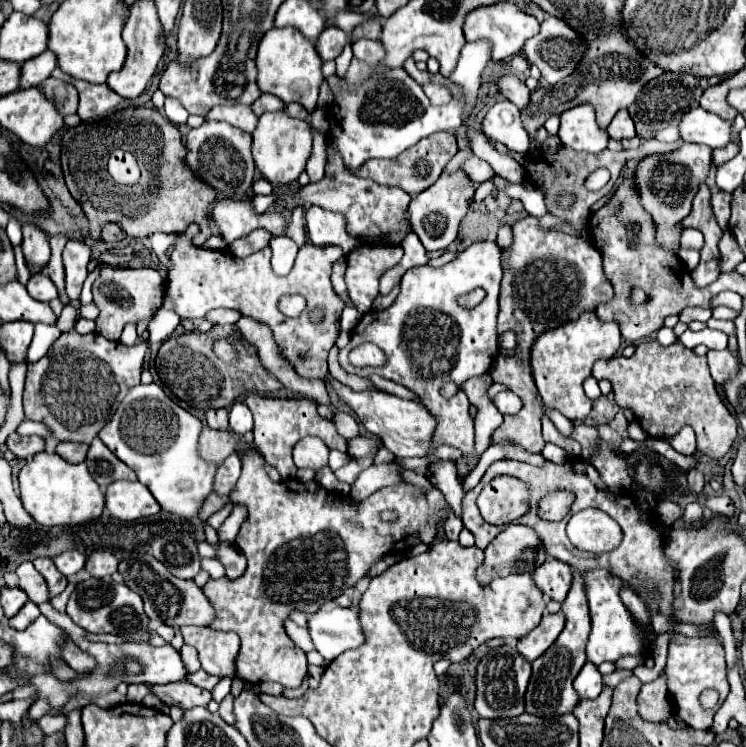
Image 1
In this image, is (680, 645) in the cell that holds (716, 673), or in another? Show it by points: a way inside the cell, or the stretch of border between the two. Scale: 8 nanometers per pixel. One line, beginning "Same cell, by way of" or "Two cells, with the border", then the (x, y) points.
Same cell, by way of (696, 663)

